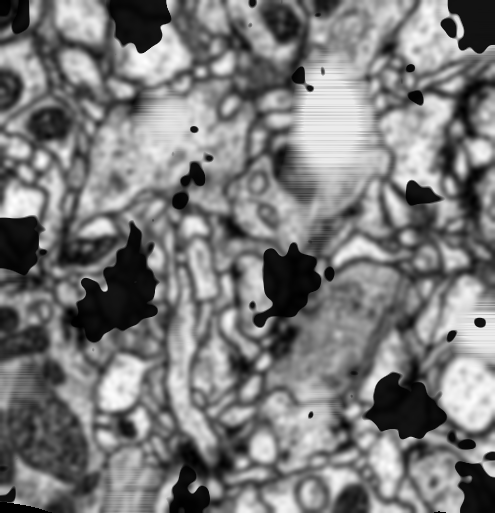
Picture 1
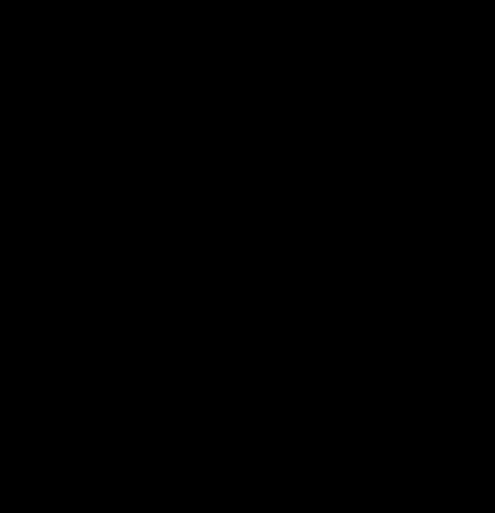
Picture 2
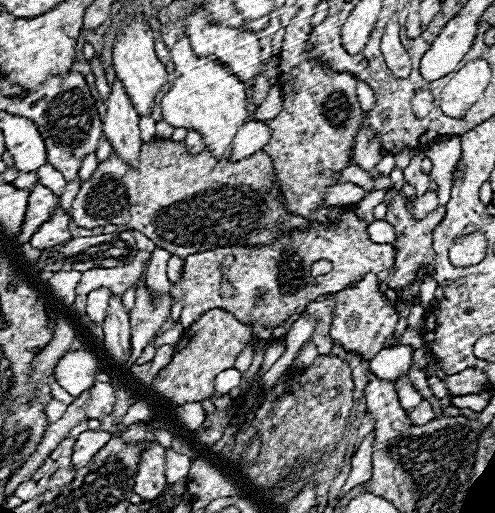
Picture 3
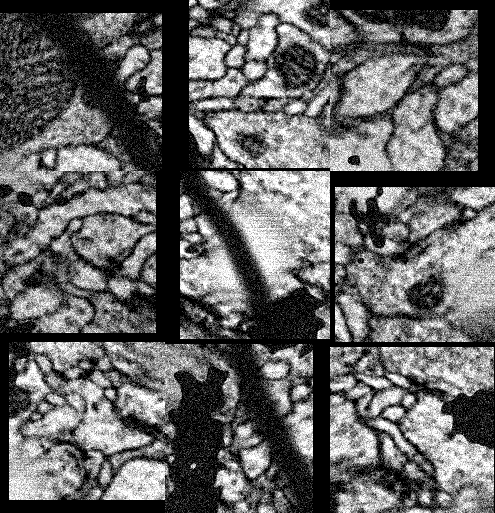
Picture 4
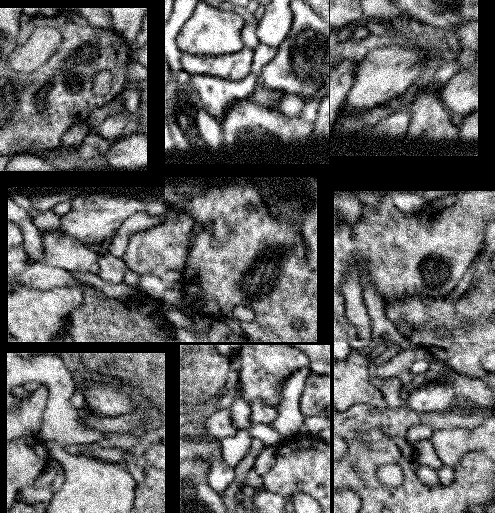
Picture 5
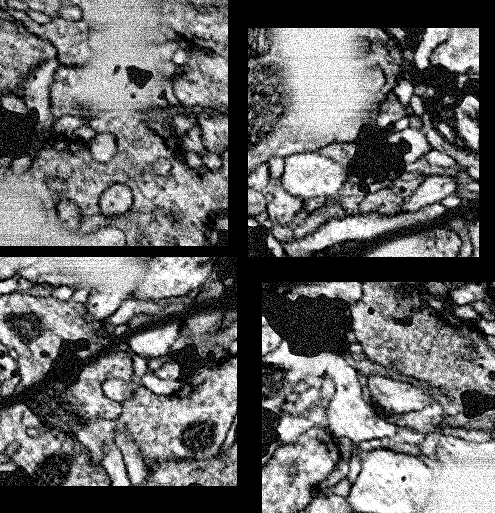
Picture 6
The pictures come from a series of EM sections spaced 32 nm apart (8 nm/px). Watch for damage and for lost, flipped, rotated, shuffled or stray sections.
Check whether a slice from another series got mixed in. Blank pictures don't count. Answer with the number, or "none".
none

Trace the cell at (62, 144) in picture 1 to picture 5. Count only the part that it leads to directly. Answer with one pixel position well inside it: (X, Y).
(312, 50)

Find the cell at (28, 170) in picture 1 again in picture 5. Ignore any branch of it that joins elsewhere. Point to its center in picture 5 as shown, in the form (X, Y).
(249, 35)

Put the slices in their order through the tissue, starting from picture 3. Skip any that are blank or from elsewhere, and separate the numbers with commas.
3, 5, 6, 4, 1

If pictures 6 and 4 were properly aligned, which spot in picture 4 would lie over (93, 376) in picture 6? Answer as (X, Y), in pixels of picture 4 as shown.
(325, 222)

